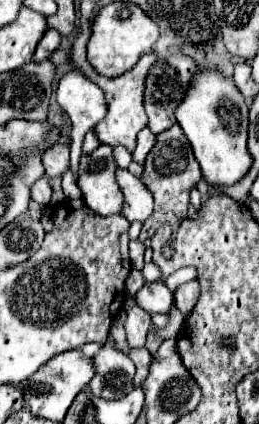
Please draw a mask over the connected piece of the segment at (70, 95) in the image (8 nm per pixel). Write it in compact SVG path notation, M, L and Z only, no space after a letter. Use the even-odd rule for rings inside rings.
M78 71L64 73L58 81L56 103L72 119L72 142L70 145L70 169L74 180L78 178L78 165L82 155L82 135L94 129L106 117L104 93Z

